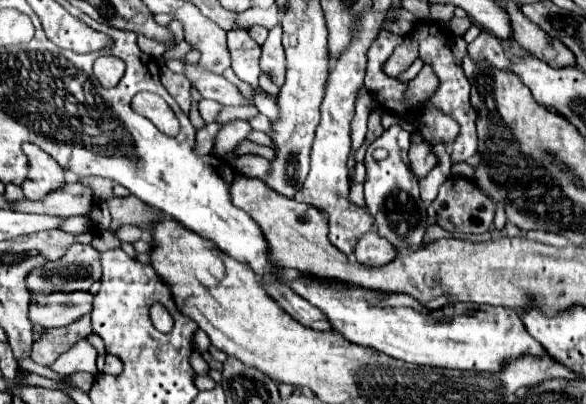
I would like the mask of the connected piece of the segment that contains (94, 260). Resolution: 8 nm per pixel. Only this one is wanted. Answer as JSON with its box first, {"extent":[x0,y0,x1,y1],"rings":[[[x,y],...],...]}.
{"extent":[25,243,99,297],"rings":[[[73,243],[61,259],[49,261],[47,265],[29,271],[25,285],[31,297],[39,297],[57,291],[89,291],[91,283],[99,277],[99,253],[91,245]]]}

